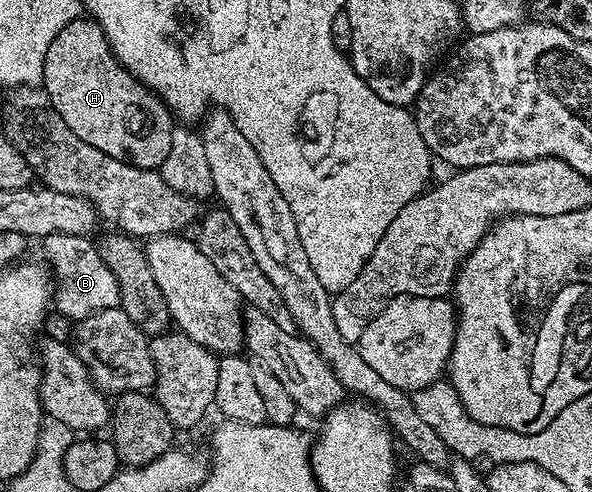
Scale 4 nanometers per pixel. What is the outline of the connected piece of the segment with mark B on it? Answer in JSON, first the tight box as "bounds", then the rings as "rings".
{"bounds":[40,233,122,323],"rings":[[[53,233],[41,238],[40,245],[46,252],[44,258],[52,274],[52,305],[57,312],[77,323],[105,309],[121,306],[122,296],[116,275],[104,263],[97,244],[90,237]]]}

